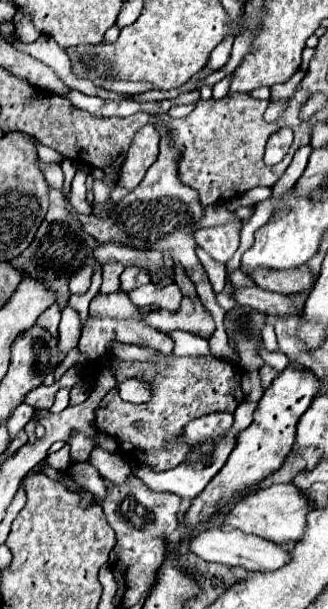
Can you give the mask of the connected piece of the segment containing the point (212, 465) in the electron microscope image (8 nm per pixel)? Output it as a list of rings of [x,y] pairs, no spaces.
[[[207,441],[205,445],[193,445],[193,451],[189,453],[187,461],[181,463],[179,467],[167,471],[167,473],[157,473],[157,471],[149,469],[147,465],[139,465],[133,473],[135,473],[151,491],[169,491],[169,493],[179,495],[181,499],[185,499],[185,497],[195,499],[195,497],[209,485],[209,481],[221,471],[221,467],[225,465],[225,461],[227,461],[227,457],[229,457],[229,453],[231,453],[233,447],[235,447],[233,443],[225,443],[225,441],[223,441],[223,443],[219,443],[219,441],[217,441],[217,443]]]

